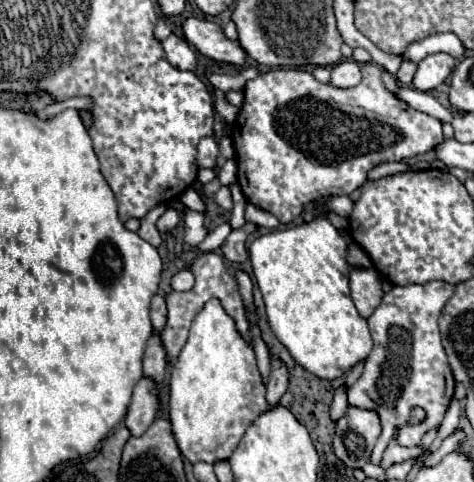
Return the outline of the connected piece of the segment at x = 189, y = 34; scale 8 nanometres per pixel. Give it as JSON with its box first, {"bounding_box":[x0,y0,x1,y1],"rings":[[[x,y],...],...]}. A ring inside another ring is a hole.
{"bounding_box":[181,17,245,65],"rings":[[[189,17],[183,21],[181,31],[185,35],[185,39],[199,49],[205,57],[211,57],[215,61],[223,61],[223,63],[235,63],[235,65],[243,65],[245,61],[245,51],[241,49],[241,45],[237,41],[229,41],[221,27],[205,21],[205,19],[197,19],[197,17]]]}

